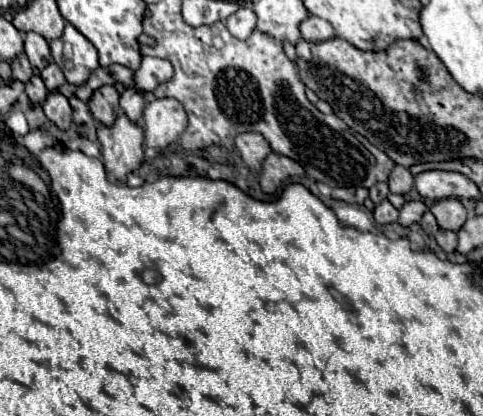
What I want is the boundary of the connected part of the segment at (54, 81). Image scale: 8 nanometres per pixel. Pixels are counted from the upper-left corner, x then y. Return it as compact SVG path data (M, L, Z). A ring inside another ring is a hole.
M50 61L50 63L40 71L40 77L42 77L44 85L48 87L48 91L54 91L54 89L58 89L58 87L64 83L64 73L62 73L62 69L60 69L54 61Z

